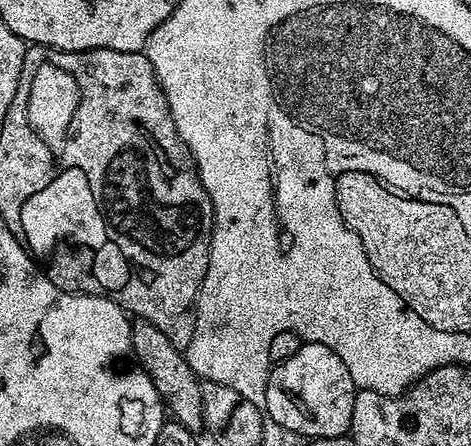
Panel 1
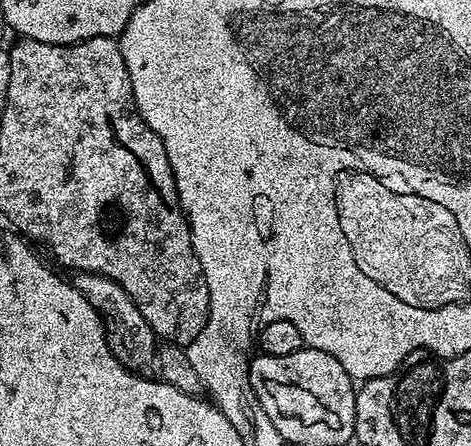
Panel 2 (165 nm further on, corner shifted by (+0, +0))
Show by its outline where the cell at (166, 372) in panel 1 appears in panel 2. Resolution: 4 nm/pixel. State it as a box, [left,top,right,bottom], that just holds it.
[70,272,158,377]

